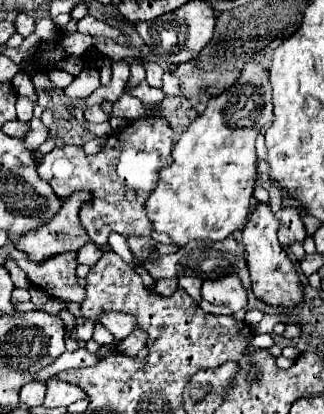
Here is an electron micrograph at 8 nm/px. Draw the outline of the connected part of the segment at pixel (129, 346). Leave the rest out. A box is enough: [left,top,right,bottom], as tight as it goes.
[117,329,147,357]

